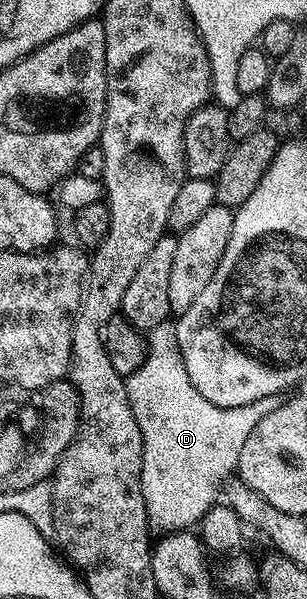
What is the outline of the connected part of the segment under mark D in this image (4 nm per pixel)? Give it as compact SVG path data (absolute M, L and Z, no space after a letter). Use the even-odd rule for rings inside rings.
M171 319L147 329L146 343L148 353L144 355L142 366L138 366L138 370L126 378L128 405L134 410L144 443L140 475L142 498L146 502L148 523L153 529L164 528L160 530L165 533L178 532L199 525L200 519L221 499L222 489L229 479L227 476L231 472L233 475L240 467L240 455L242 446L246 446L246 438L250 438L254 426L258 426L258 422L273 412L282 400L280 396L267 396L241 408L214 406L214 402L206 402L206 398L198 394L194 382L190 382L190 374L186 374L186 362L182 362L178 346L178 330Z

